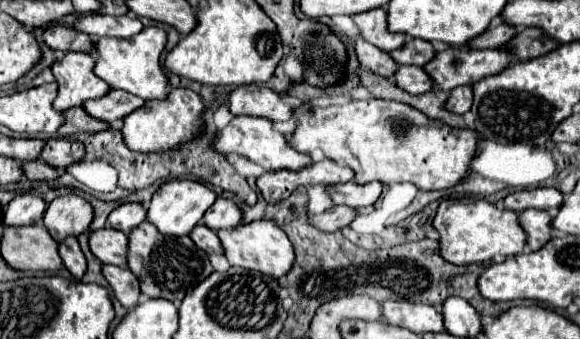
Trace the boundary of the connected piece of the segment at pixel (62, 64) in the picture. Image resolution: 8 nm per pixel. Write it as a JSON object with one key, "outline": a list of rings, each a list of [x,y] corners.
{"outline":[[[68,52],[62,60],[52,66],[58,82],[58,96],[54,102],[56,110],[70,110],[82,106],[86,100],[102,98],[110,92],[110,86],[92,72],[94,56],[86,52]]]}

